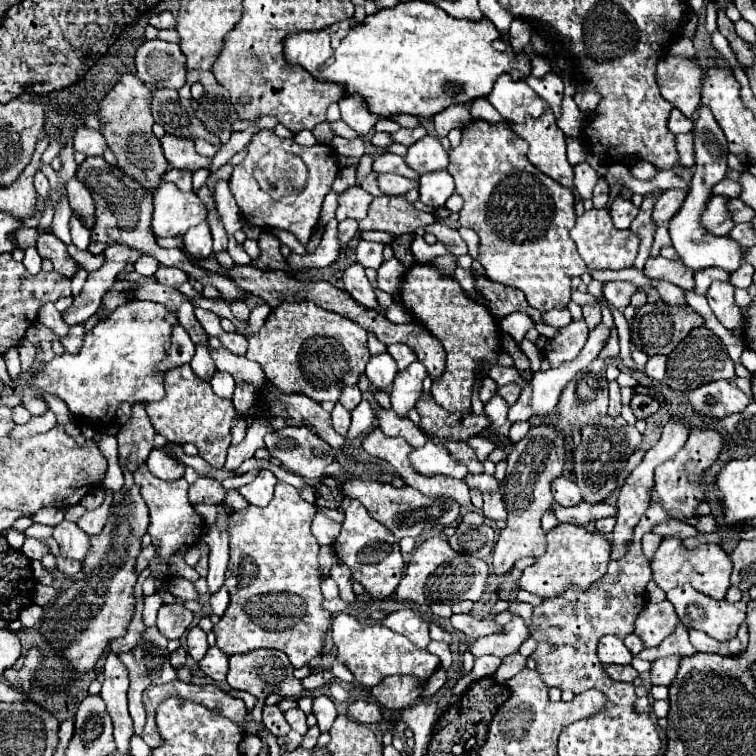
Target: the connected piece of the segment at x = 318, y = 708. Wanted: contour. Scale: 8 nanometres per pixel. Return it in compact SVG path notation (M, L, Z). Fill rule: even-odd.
M317 696L313 702L313 714L317 716L321 732L329 732L333 720L337 718L337 708L329 696Z

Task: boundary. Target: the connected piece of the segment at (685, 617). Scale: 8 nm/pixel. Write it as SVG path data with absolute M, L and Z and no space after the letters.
M681 586L681 588L669 590L665 596L675 606L681 622L687 628L703 630L715 640L731 640L731 638L735 638L739 626L745 622L745 612L747 612L745 600L739 600L739 602L727 602L725 598L723 600L715 600L711 596L695 592L695 588L691 588L691 586Z

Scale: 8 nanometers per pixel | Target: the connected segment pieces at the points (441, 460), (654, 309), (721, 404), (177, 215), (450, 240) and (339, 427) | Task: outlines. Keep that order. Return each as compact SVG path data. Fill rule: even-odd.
M429 440L423 448L411 452L411 464L421 474L447 474L453 478L465 478L469 474L467 466L457 462L441 440Z
M663 300L647 302L637 310L635 320L631 322L631 342L641 348L643 352L651 354L671 354L671 350L697 326L703 326L703 318L687 304L683 306L669 306Z
M717 380L689 392L689 402L693 410L703 412L709 418L725 418L729 414L741 412L751 402L751 398L729 380Z
M163 182L155 190L153 206L151 228L155 236L183 236L207 216L207 208L195 192L181 192L171 182Z
M439 222L425 226L425 230L427 230L427 232L431 232L433 236L437 236L437 240L439 240L439 242L443 242L443 244L447 246L447 250L449 250L455 258L459 258L459 256L467 254L467 244L463 242L463 238L459 236L459 232L457 232L457 230L451 230L451 228L447 228L447 226L439 224Z
M337 402L331 416L333 416L335 432L341 434L341 436L347 436L347 430L349 430L349 424L351 424L351 412L343 410L343 406L339 406L339 402Z

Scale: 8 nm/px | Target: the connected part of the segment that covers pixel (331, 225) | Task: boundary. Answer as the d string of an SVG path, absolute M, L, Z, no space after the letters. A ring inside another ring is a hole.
M329 220L327 226L325 226L325 236L321 240L321 244L317 246L317 250L313 254L305 254L305 256L297 256L297 254L291 254L287 258L289 266L291 268L303 268L303 266L309 266L309 268L327 268L329 264L333 264L339 256L339 236L337 236L337 220Z

